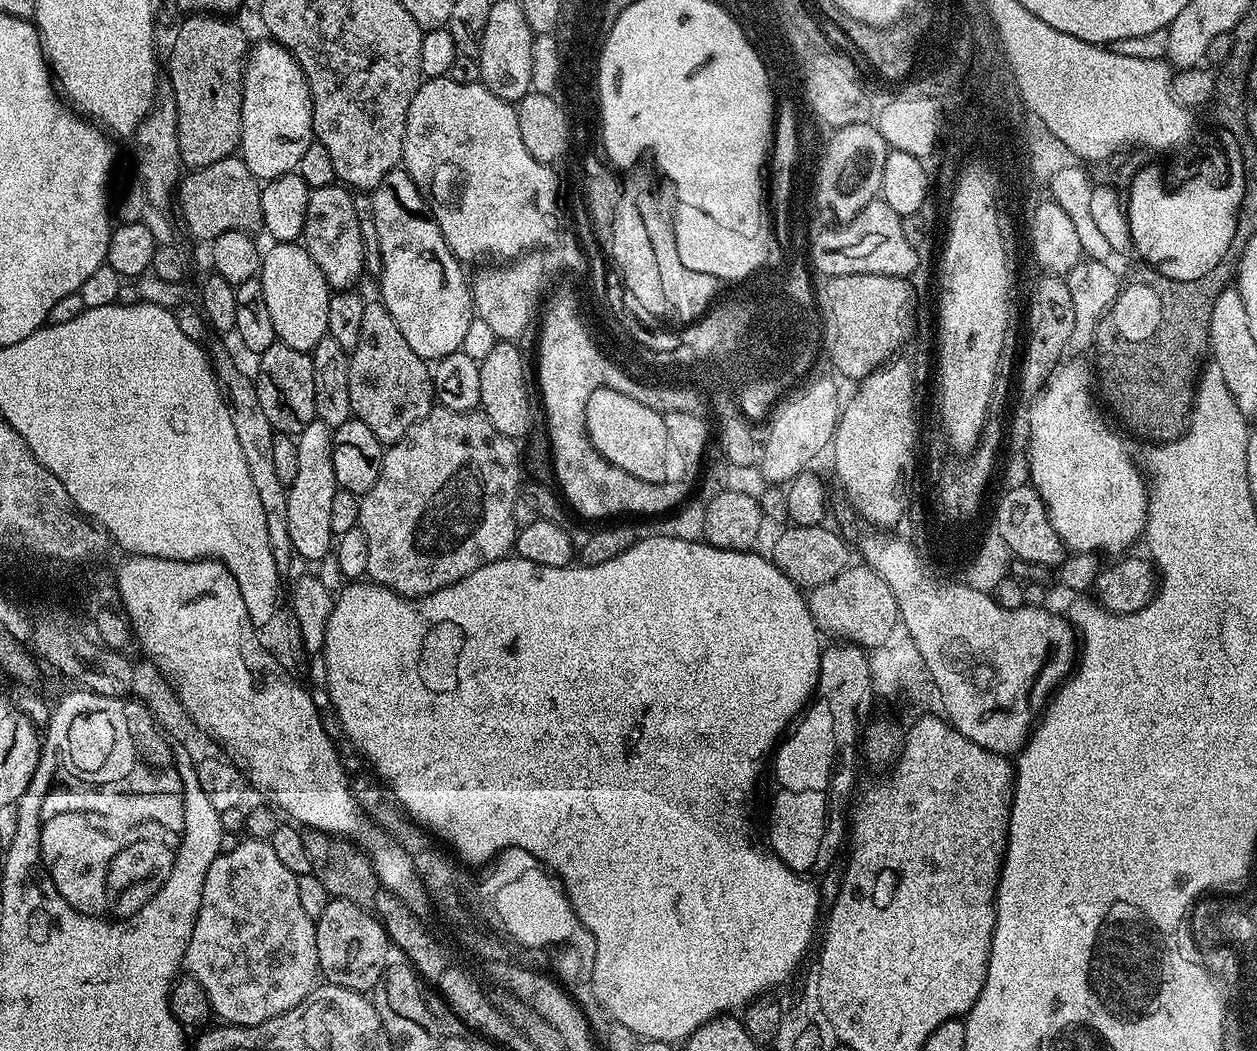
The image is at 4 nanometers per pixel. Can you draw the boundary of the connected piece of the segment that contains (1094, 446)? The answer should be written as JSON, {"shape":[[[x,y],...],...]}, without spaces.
{"shape":[[[1061,363],[1057,367],[1043,390],[1031,401],[1026,455],[1030,484],[1043,498],[1050,522],[1069,553],[1109,552],[1112,558],[1116,558],[1127,553],[1131,549],[1128,547],[1143,537],[1144,524],[1148,521],[1150,488],[1141,465],[1132,461],[1119,434],[1108,429],[1107,422],[1092,405],[1092,388],[1088,385],[1087,370],[1080,364],[1068,363]]]}

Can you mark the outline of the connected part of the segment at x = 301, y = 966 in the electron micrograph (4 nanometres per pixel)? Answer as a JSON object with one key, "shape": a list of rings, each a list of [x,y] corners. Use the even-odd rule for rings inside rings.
{"shape":[[[241,839],[238,850],[221,852],[214,858],[214,862],[210,862],[210,870],[206,870],[206,882],[202,886],[202,906],[198,910],[194,934],[190,934],[190,946],[186,946],[184,964],[191,976],[198,982],[202,982],[202,990],[206,990],[213,1013],[225,1024],[257,1024],[266,1022],[266,1018],[278,1018],[278,1014],[286,1014],[286,1010],[294,1010],[294,1006],[298,1006],[298,1002],[306,999],[313,988],[317,987],[320,963],[316,945],[316,921],[310,918],[310,914],[306,914],[306,910],[302,910],[298,899],[296,876],[290,870],[286,870],[286,866],[282,866],[282,862],[274,855],[269,841]]]}

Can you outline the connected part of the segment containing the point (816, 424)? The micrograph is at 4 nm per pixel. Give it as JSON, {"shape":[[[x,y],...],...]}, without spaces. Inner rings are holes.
{"shape":[[[816,380],[805,392],[797,391],[789,404],[781,403],[775,409],[767,425],[768,437],[762,442],[758,456],[758,467],[769,485],[787,485],[809,467],[808,464],[820,451],[831,445],[836,435],[836,423],[840,420],[842,399],[832,380]],[[796,396],[796,397],[795,397]],[[784,404],[784,405],[783,405]],[[772,424],[772,425],[771,425]]]}

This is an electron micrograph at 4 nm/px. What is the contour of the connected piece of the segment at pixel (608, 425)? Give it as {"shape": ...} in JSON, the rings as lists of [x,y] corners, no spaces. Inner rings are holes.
{"shape":[[[599,388],[586,402],[584,421],[594,450],[624,471],[625,477],[633,476],[644,486],[665,483],[664,475],[670,472],[670,437],[667,419],[661,413],[617,390]]]}

